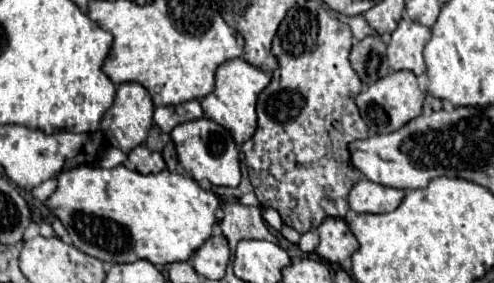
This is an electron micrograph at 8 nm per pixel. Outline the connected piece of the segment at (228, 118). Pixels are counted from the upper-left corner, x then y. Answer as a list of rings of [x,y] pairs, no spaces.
[[[238,57],[238,59],[226,61],[216,69],[216,87],[214,87],[214,91],[200,99],[204,115],[208,119],[214,119],[218,125],[226,127],[232,133],[234,141],[238,145],[242,145],[256,131],[256,99],[268,83],[270,83],[270,77],[264,71],[260,71],[260,69],[252,67],[250,63],[246,63],[244,59]]]

